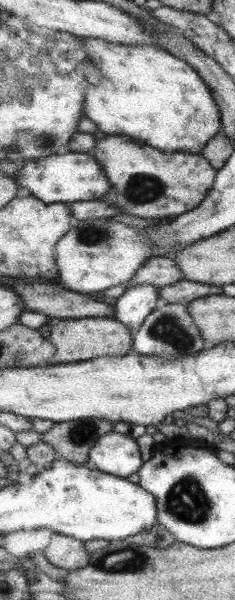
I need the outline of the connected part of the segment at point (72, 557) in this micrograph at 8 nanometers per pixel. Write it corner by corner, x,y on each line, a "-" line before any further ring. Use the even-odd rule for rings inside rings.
62,534
52,535
43,549
43,555
52,566
66,571
80,569
89,558
80,541

